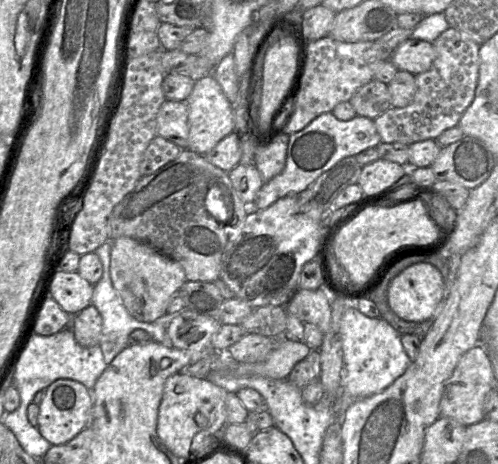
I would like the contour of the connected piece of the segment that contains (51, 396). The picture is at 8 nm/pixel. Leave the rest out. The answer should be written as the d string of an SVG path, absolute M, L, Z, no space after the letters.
M58 379L47 389L39 404L38 431L52 446L63 445L76 437L91 423L93 390L71 379Z

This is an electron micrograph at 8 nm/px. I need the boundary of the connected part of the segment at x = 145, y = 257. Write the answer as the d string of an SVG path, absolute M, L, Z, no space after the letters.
M130 237L112 241L110 277L128 312L142 322L153 322L166 314L172 296L187 281L185 271L177 261Z

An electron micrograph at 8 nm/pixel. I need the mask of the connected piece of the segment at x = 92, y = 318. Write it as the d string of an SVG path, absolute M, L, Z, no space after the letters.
M92 304L81 310L72 320L69 328L76 341L83 347L99 345L102 331L102 317Z

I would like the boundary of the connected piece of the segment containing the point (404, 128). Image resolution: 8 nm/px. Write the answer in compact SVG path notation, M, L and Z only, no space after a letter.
M453 27L442 32L432 43L436 57L429 70L415 75L416 93L412 102L401 108L390 107L382 115L373 119L381 142L400 142L410 145L427 139L436 139L444 130L458 125L462 114L473 101L478 82L481 45Z

